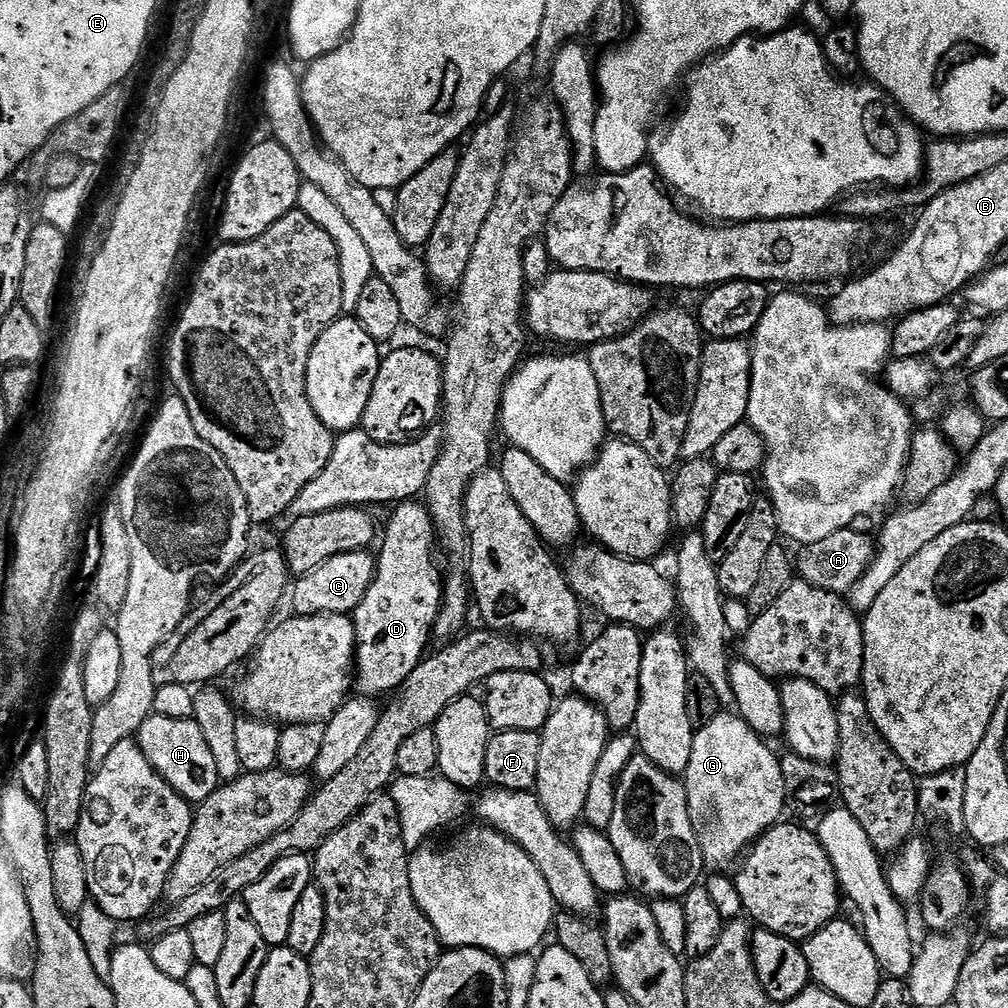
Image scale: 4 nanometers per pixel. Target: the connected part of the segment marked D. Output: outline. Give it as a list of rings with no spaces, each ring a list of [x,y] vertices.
[[[401,502],[391,512],[388,529],[383,529],[378,544],[380,552],[370,590],[366,590],[366,598],[362,598],[354,613],[354,688],[364,698],[395,693],[420,665],[429,651],[428,640],[433,639],[432,628],[444,593],[442,571],[436,565],[438,537],[427,507],[420,502]]]

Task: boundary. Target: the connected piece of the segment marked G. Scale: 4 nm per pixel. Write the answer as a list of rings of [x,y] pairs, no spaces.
[[[721,711],[708,726],[695,731],[694,750],[690,750],[690,766],[682,777],[688,789],[690,818],[698,846],[704,855],[704,863],[711,867],[713,864],[716,870],[731,869],[741,859],[740,851],[743,848],[751,849],[764,833],[781,823],[783,816],[780,815],[786,812],[781,757],[775,756],[768,749],[769,741],[752,729],[739,714],[729,712]]]

